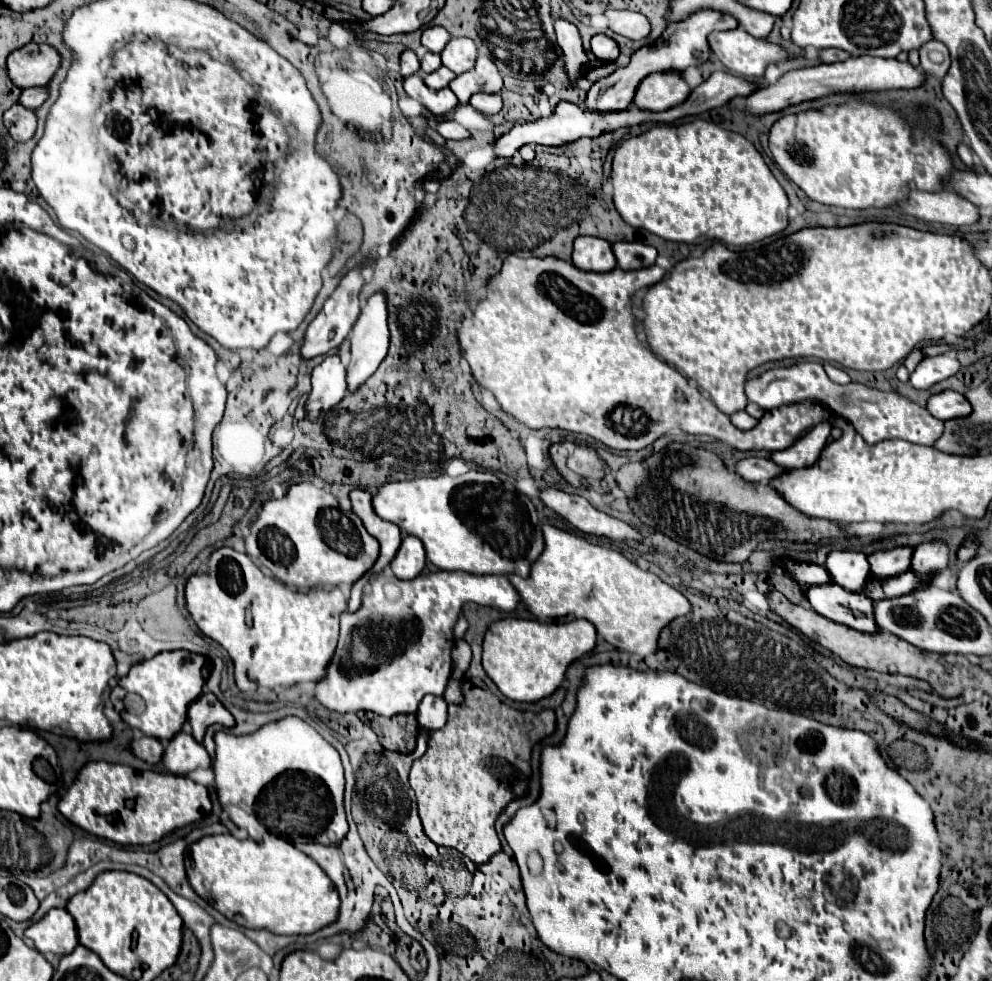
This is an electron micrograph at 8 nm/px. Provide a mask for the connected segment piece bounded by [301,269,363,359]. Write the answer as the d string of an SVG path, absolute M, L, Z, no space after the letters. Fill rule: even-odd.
M357 269L349 271L349 273L341 279L339 287L333 291L333 295L331 295L331 297L327 299L327 303L323 305L323 311L321 311L321 313L311 321L311 325L307 327L305 343L303 343L303 347L301 347L301 355L303 355L305 359L311 359L311 357L317 357L317 355L329 353L331 349L339 347L341 341L351 333L351 329L353 329L353 325L355 325L355 321L357 321L357 317L359 317L359 299L357 299L357 295L359 295L361 285L363 285L363 279L361 279L361 275L359 275Z

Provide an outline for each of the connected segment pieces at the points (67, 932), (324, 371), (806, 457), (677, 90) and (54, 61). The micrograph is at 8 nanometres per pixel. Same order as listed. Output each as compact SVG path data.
M51 909L41 921L33 923L25 935L41 953L51 951L57 955L67 955L79 945L75 921L65 909Z
M337 353L327 355L323 363L313 369L313 391L305 403L309 419L315 419L321 411L331 409L347 393L347 367Z
M823 421L817 427L813 427L805 437L801 437L795 445L791 445L785 451L773 451L771 459L787 469L799 469L799 467L809 467L819 459L819 453L829 437L831 423Z
M651 73L641 81L635 91L633 103L639 109L665 111L669 107L681 105L689 97L691 87L677 73Z
M29 43L7 57L7 71L15 87L45 87L59 67L59 55L47 45Z

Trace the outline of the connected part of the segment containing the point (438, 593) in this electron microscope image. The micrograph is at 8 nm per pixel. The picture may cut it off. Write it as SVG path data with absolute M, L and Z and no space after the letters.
M435 571L401 581L393 577L393 597L387 593L387 579L379 577L371 583L371 591L363 595L363 603L355 613L341 613L341 631L337 649L325 669L325 677L315 683L317 701L337 713L373 711L383 717L397 713L417 713L427 693L443 695L451 677L451 647L455 643L453 625L459 619L463 603L483 603L501 611L513 611L521 599L505 575L473 575L463 571Z

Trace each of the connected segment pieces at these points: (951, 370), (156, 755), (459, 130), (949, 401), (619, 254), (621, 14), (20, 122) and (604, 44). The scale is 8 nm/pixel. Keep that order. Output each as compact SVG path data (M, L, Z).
M937 355L937 357L923 357L923 361L917 365L917 369L911 373L911 383L919 385L921 389L931 387L933 383L939 383L959 371L959 361L953 355Z
M141 737L141 739L135 739L129 743L129 749L135 757L139 757L141 761L149 763L149 765L155 765L161 761L161 753L163 753L163 743L159 739L153 739L153 737Z
M441 121L437 131L439 131L445 139L453 139L453 141L469 139L469 137L471 137L471 133L469 133L463 125L459 125L459 123L455 123L455 121Z
M941 391L941 393L929 397L927 411L937 419L947 421L947 419L955 419L955 417L967 417L971 413L971 405L957 391Z
M619 241L619 243L613 243L613 253L617 257L617 267L625 271L651 267L657 259L657 251L645 243Z
M611 9L611 33L627 39L643 39L649 35L649 21L635 11L613 11Z
M13 105L9 111L5 111L3 115L3 123L9 131L9 135L15 141L29 141L35 133L37 127L37 117L33 109L25 109L21 105Z
M595 35L591 39L591 55L593 55L595 61L609 63L609 61L615 61L619 57L619 47L611 37Z

